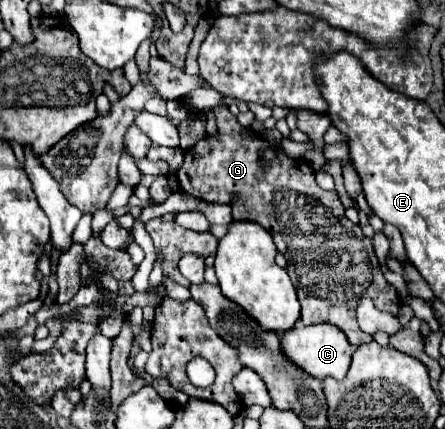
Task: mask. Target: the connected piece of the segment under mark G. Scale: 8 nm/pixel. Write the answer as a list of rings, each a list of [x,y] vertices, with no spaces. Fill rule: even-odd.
[[[215,107],[217,127],[221,137],[205,137],[195,147],[185,153],[185,161],[177,173],[179,187],[187,195],[193,195],[207,203],[225,203],[233,209],[233,221],[253,221],[265,227],[277,245],[277,251],[287,259],[287,273],[297,289],[299,303],[301,303],[301,323],[303,325],[317,325],[317,323],[331,323],[339,327],[353,347],[371,341],[369,335],[359,331],[355,323],[355,309],[359,299],[369,297],[373,303],[391,315],[399,315],[401,299],[393,285],[381,273],[381,265],[373,251],[373,245],[367,237],[363,237],[361,227],[351,223],[345,217],[345,207],[335,191],[325,191],[315,183],[315,171],[305,159],[291,159],[279,147],[269,145],[265,139],[255,137],[251,129],[243,129],[235,115],[229,113],[227,107]],[[259,149],[265,151],[263,159],[259,157]],[[339,227],[343,227],[343,237],[353,235],[351,241],[339,241]]]

